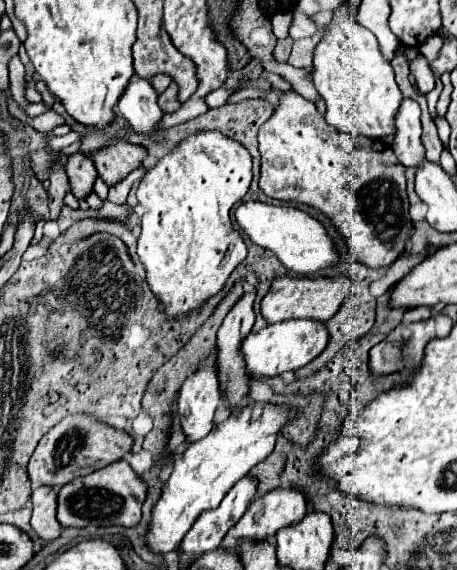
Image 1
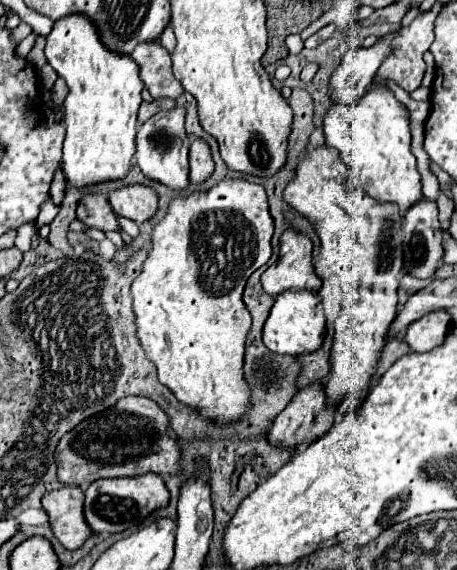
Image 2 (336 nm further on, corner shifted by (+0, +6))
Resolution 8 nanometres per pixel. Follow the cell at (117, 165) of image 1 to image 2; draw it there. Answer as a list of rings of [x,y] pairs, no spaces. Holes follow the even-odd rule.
[[[136,183],[136,185],[126,185],[126,187],[110,191],[108,201],[114,213],[124,215],[136,223],[142,223],[156,213],[158,197],[152,187]]]

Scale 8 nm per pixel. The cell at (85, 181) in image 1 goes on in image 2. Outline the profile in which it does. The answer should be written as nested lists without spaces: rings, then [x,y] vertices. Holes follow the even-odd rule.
[[[86,193],[82,197],[82,201],[78,203],[76,209],[76,217],[88,225],[88,227],[96,227],[100,231],[118,231],[118,221],[116,215],[108,203],[108,199],[102,193]]]

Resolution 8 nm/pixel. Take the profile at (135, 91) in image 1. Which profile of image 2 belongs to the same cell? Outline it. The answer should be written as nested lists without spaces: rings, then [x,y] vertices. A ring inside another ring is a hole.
[[[174,107],[160,111],[140,125],[136,135],[136,165],[150,179],[156,179],[172,189],[184,189],[188,185],[188,135],[184,131],[184,109]]]

